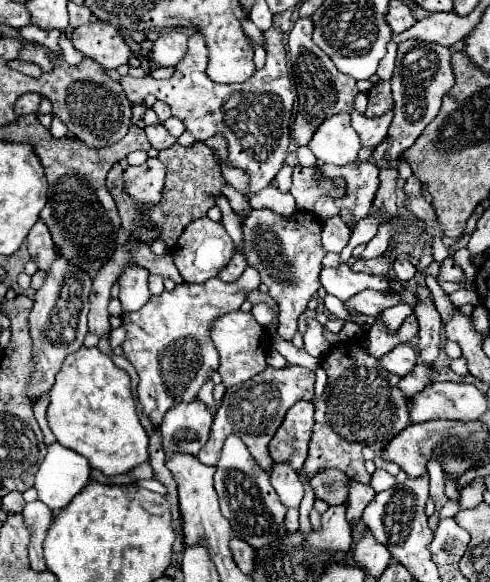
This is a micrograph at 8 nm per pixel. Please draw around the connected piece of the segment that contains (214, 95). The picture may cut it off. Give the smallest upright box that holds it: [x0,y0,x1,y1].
[121,27,295,191]

